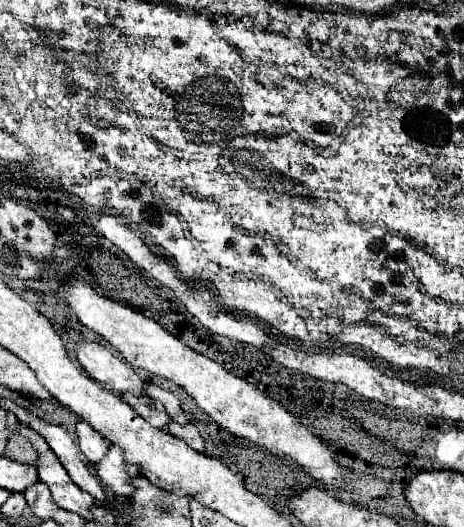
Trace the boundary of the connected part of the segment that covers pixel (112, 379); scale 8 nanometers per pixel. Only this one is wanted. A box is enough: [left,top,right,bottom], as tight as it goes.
[75,342,143,394]

